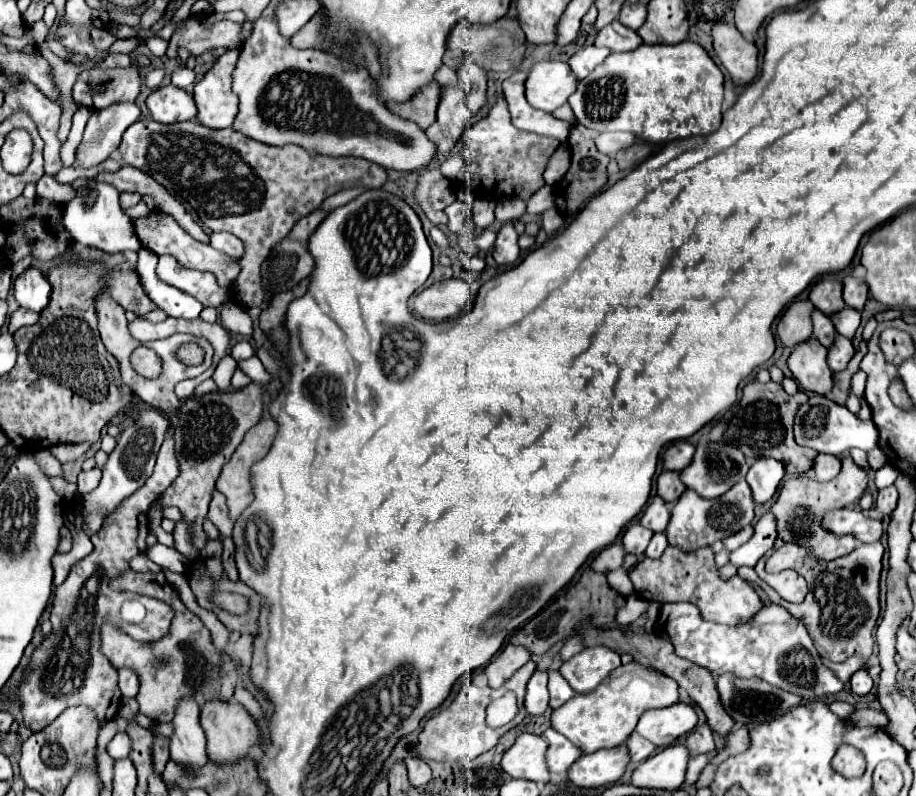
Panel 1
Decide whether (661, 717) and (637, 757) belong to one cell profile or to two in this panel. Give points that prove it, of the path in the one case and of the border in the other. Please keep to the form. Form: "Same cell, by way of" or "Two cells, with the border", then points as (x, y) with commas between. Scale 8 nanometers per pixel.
Two cells, with the border (635, 731), (638, 734), (640, 734), (640, 736), (643, 736), (644, 738), (647, 738), (650, 742), (653, 742), (653, 745), (656, 745), (658, 750)

